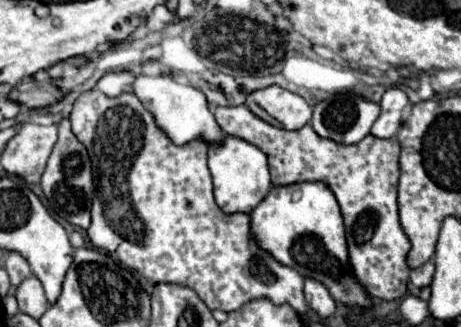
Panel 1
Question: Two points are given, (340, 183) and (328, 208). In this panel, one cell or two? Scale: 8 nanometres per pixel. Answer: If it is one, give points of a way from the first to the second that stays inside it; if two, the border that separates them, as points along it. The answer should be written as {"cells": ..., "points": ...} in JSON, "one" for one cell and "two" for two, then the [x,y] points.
{"cells":"two","points":[[279,186],[295,184],[296,182],[320,181],[330,187],[330,190],[334,192],[334,196],[336,196],[343,216],[348,259]]}

